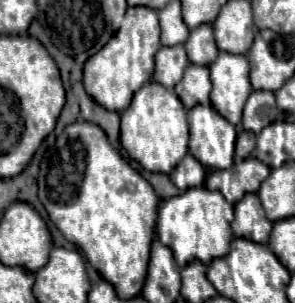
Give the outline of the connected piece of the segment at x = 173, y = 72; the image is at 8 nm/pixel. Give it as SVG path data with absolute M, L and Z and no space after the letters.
M182 44L162 46L156 54L156 70L152 80L158 84L164 84L166 88L174 88L188 64L190 62Z

